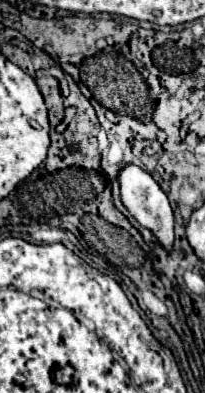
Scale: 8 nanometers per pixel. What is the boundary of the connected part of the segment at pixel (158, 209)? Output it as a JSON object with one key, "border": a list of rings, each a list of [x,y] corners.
{"border":[[[127,165],[121,171],[119,181],[125,207],[169,249],[173,243],[173,211],[165,191],[145,169],[137,165]]]}

